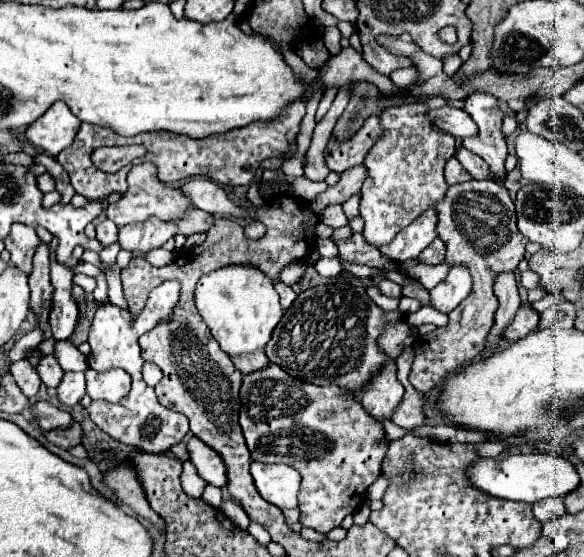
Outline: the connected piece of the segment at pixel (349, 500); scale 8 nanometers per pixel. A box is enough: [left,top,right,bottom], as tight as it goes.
[239,363,389,533]

